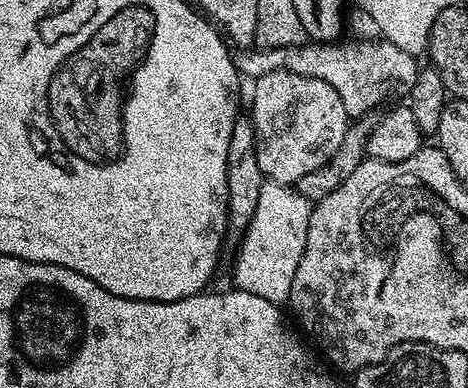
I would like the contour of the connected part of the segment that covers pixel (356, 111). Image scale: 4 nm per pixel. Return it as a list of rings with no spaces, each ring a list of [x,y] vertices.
[[[308,40],[293,48],[265,48],[258,52],[239,52],[234,55],[235,68],[244,79],[254,80],[269,72],[288,70],[297,76],[309,76],[325,80],[341,96],[348,119],[366,118],[382,102],[394,94],[410,91],[421,69],[416,55],[401,52],[397,44],[376,40],[376,42],[316,42]]]

